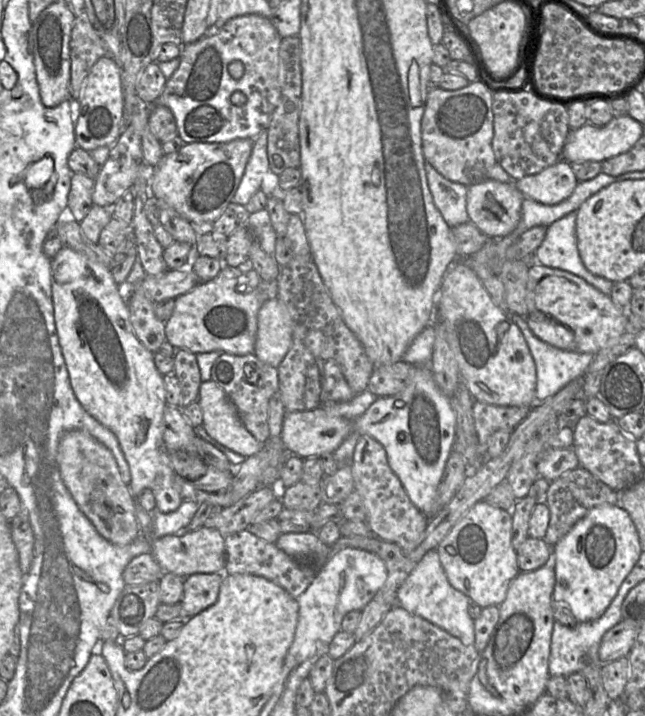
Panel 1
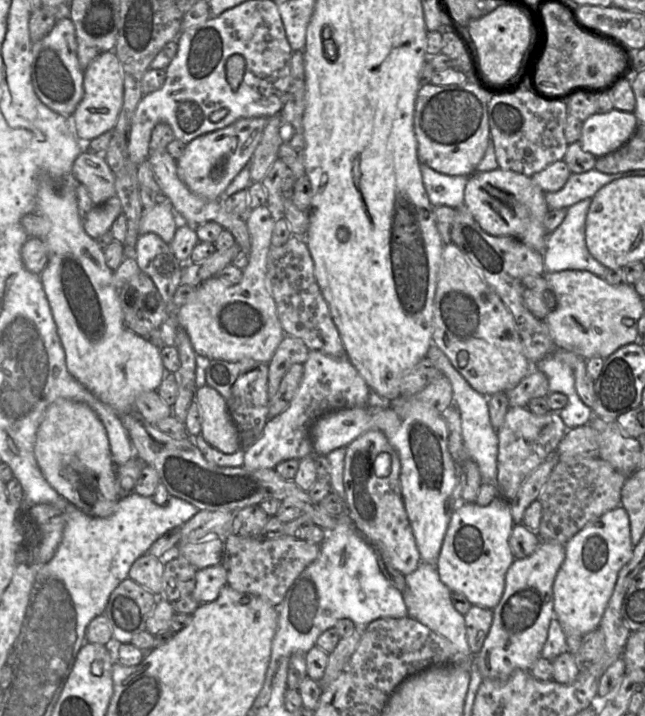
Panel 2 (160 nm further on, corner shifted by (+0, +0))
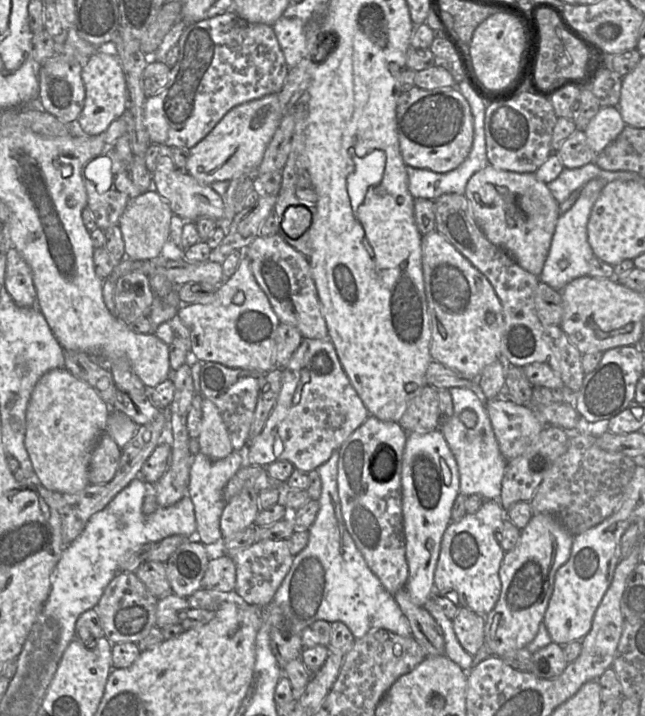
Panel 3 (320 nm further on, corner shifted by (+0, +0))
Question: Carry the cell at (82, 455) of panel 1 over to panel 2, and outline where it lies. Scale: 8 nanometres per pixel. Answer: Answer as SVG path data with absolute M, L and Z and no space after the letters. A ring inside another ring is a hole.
M60 399L46 410L38 428L34 454L49 485L86 515L99 518L111 516L119 502L116 465L112 461L106 429L97 414L85 403Z

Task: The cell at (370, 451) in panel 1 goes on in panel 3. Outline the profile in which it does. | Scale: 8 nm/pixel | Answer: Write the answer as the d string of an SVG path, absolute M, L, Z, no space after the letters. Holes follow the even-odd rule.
M369 415L339 449L337 485L346 529L370 570L391 595L405 588L409 568L402 523L402 460L407 432L395 421L382 421ZM377 451L395 453L397 467L391 476L375 478L372 459Z

